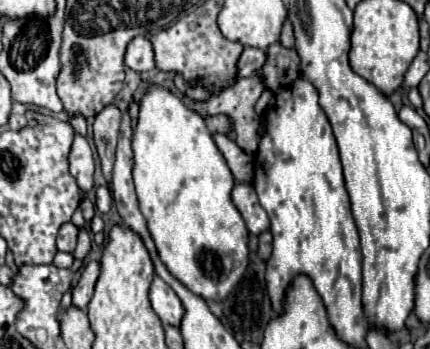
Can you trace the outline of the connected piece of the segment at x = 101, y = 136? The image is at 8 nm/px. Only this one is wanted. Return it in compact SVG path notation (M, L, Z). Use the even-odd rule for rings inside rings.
M106 105L94 119L94 143L98 149L98 157L102 161L102 171L106 181L110 181L112 177L120 119L122 119L122 113L116 105Z

